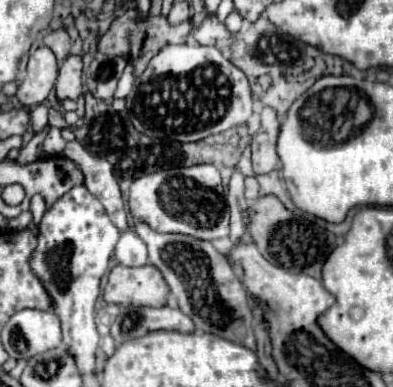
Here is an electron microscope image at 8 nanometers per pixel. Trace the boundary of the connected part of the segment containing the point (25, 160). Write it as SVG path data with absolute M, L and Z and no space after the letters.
M46 127L44 131L36 133L36 135L32 137L32 141L30 141L30 143L26 143L26 145L20 149L20 155L18 155L18 159L16 159L20 165L30 165L30 163L34 163L34 161L40 157L42 141L44 141L46 133L48 133L48 127Z

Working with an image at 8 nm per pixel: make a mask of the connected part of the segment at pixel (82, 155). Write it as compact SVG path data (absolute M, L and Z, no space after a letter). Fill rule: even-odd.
M78 141L66 143L66 147L60 155L74 161L78 165L78 169L82 169L82 173L86 177L86 181L84 181L86 187L102 201L110 221L120 231L126 231L128 229L126 211L124 211L124 203L122 203L122 197L120 197L118 183L116 183L114 173L112 173L112 165L104 159L88 155Z

